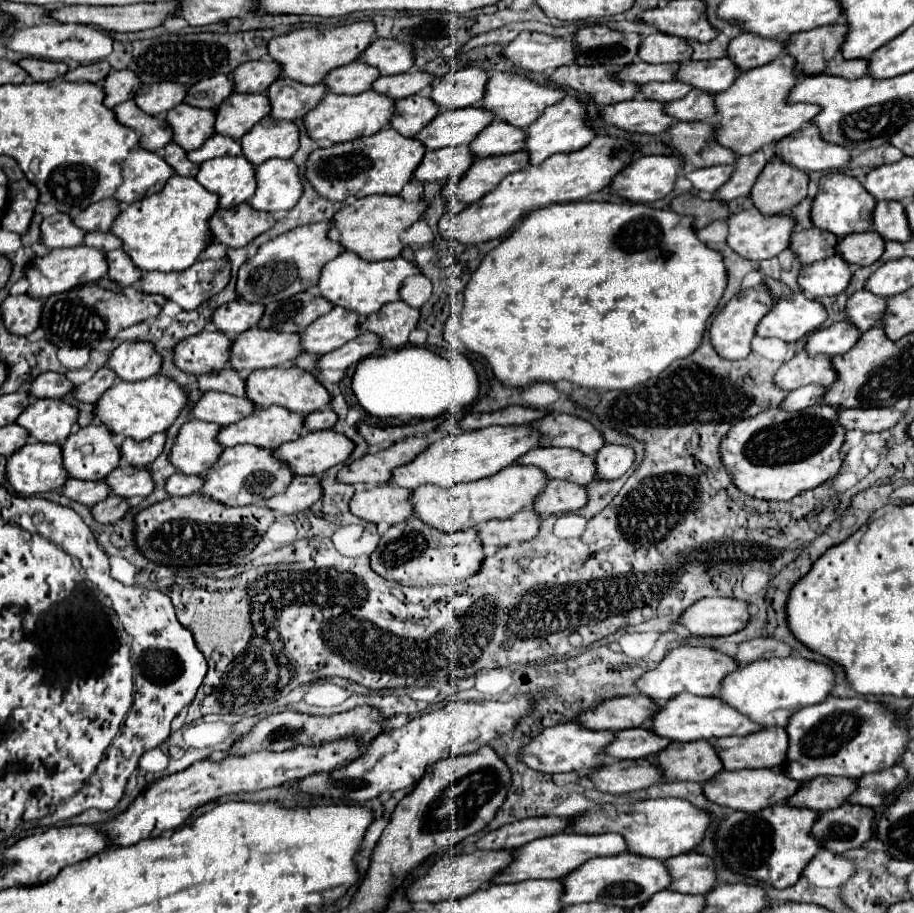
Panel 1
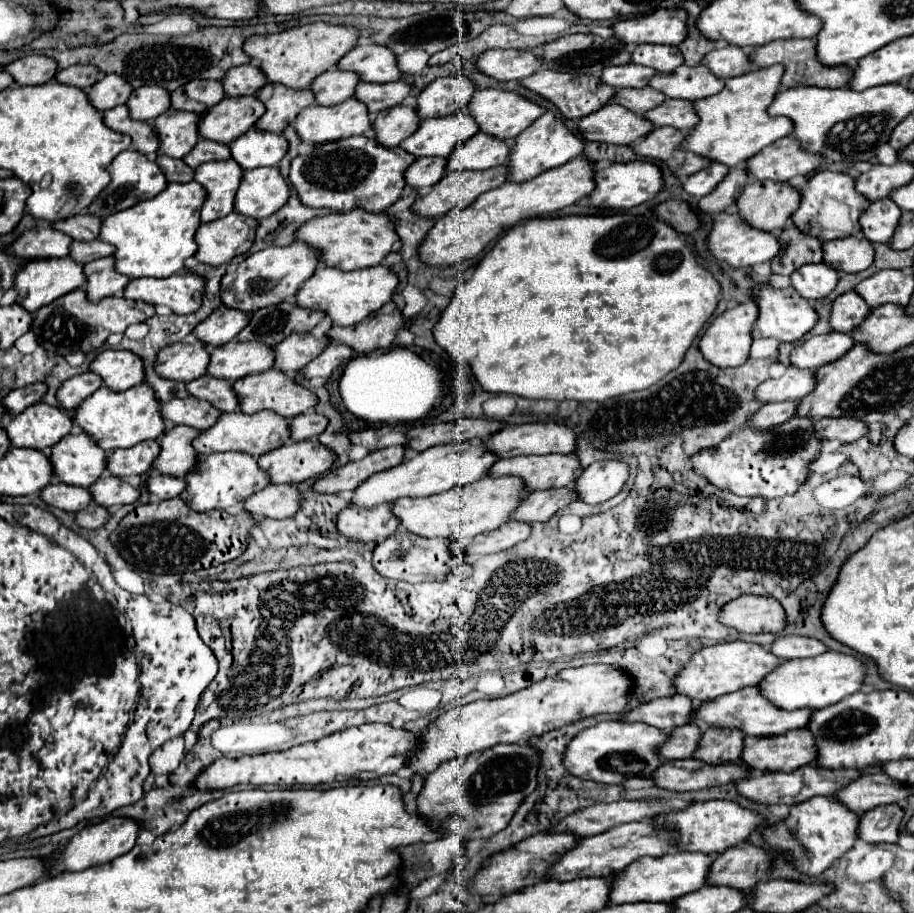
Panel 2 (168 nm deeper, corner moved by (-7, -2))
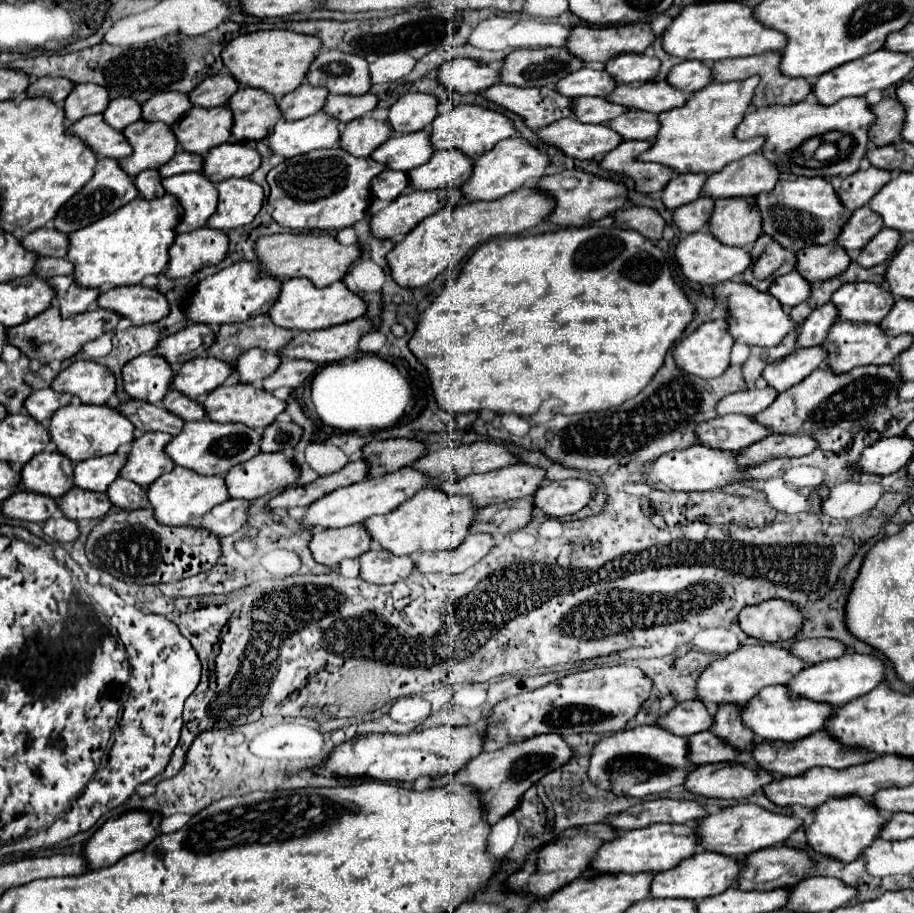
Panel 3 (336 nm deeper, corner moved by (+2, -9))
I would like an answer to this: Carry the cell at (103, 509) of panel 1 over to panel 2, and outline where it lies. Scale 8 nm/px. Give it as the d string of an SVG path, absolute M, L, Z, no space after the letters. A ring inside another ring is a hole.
M94 503L88 505L84 511L76 513L76 523L86 529L98 529L98 527L106 525L108 519L110 519L108 509L102 505L94 505Z

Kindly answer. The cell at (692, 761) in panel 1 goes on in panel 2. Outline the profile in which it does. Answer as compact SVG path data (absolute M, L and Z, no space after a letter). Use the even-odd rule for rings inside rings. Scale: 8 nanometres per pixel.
M710 727L702 733L702 741L694 751L694 759L706 761L706 765L736 763L742 753L744 735L738 729L720 729Z

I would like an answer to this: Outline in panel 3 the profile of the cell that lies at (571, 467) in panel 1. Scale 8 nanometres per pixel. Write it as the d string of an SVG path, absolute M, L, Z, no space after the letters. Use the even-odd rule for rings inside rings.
M513 464L513 466L505 466L499 470L485 472L485 474L471 474L457 482L443 482L439 488L449 496L467 496L473 506L483 508L483 506L489 506L489 504L495 504L501 500L517 500L517 498L509 498L509 496L529 498L539 488L539 484L543 484L543 480L545 480L545 470L533 468L533 466L523 466L523 464Z

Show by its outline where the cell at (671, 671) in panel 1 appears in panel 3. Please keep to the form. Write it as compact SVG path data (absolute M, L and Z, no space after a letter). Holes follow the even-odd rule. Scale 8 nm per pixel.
M759 644L759 646L741 646L735 652L731 652L727 658L713 662L699 678L697 682L697 694L703 702L715 702L715 704L747 704L761 688L771 684L789 684L797 672L807 668L809 664L801 660L799 656L791 654L785 648L777 648L773 644Z

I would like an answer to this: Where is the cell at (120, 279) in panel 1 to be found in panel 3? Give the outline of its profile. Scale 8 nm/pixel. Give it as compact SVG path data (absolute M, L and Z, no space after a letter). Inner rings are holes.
M53 276L49 278L49 284L55 290L57 306L65 318L85 312L99 296L99 290L95 288L77 288L71 276Z

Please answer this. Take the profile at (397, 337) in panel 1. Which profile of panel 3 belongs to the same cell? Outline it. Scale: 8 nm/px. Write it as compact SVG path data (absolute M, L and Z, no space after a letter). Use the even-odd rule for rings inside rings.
M355 318L351 322L313 330L295 332L293 340L279 350L281 358L305 358L319 366L325 362L339 362L357 354L357 342L363 334L371 330L371 322L365 318Z

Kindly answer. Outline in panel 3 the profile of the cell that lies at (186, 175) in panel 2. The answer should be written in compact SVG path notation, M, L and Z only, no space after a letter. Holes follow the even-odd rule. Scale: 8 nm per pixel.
M145 170L141 174L135 176L133 180L137 184L137 190L141 194L141 198L145 200L153 200L153 198L161 198L163 196L163 186L161 186L161 178L157 174L157 170Z

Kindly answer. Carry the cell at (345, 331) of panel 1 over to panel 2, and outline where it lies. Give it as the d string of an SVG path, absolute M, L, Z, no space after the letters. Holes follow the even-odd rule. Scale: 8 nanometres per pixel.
M294 333L274 347L276 351L274 367L292 373L300 371L306 363L310 363L316 357L316 353L322 353L322 349L326 349L328 345L330 341L326 341L326 335L316 337L314 333Z

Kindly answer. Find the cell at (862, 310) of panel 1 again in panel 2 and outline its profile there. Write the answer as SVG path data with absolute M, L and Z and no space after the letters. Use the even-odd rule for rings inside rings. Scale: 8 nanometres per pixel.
M850 291L834 301L830 327L834 331L852 333L854 329L858 329L858 325L862 325L862 321L868 315L870 315L870 305L866 305L864 297L858 295L856 291Z

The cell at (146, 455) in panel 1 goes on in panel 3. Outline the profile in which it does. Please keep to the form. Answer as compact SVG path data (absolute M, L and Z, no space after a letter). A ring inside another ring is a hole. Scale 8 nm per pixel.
M109 454L75 464L73 486L93 492L105 492L109 484L119 476L123 464L125 464L125 454Z

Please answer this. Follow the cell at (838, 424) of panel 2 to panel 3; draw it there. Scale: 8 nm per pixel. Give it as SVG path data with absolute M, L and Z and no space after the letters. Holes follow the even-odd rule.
M769 434L765 440L759 440L743 450L737 452L737 462L745 466L757 466L773 458L795 458L811 454L817 448L817 442L803 434L803 436L789 436L789 434Z

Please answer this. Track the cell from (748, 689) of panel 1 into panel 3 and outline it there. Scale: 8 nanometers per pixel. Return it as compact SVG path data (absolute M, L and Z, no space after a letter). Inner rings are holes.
M845 654L837 660L819 662L799 672L799 676L795 676L789 682L789 692L793 692L793 696L827 702L831 706L843 706L853 698L871 692L877 684L883 682L883 678L885 678L885 664L881 658L873 654Z

